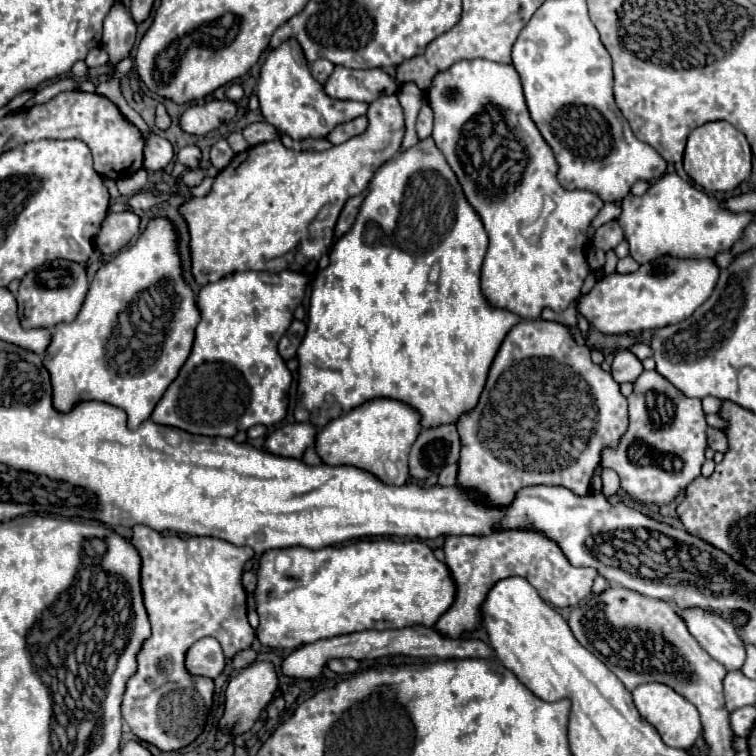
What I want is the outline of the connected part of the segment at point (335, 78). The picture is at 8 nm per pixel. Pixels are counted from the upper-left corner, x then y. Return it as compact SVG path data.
M335 67L333 75L323 85L325 93L333 99L351 99L371 103L381 95L395 95L395 81L381 69L347 69Z

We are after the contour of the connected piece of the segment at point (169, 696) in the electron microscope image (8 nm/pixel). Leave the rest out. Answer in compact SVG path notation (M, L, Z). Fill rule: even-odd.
M135 525L129 543L141 557L141 591L143 603L151 621L151 637L143 641L137 657L137 671L131 675L125 687L121 711L137 739L147 741L161 751L175 751L203 731L207 711L213 703L213 681L207 677L195 677L185 671L185 653L201 637L215 637L227 659L233 659L239 651L249 649L255 639L255 629L247 619L247 593L241 577L245 565L255 557L251 547L237 547L215 537L183 537L171 533L157 533L145 525Z

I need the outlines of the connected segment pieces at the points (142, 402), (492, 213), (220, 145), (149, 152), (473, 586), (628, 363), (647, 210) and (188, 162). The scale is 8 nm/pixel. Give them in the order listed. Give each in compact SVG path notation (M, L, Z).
M153 219L147 229L143 231L143 235L137 239L137 243L133 247L125 247L113 261L105 263L95 279L91 281L89 285L89 291L87 291L87 297L83 301L83 307L77 315L77 319L73 323L59 323L55 329L53 329L53 335L51 335L51 343L49 347L45 349L45 359L43 359L43 365L47 365L47 371L51 375L51 385L53 385L53 405L55 409L59 409L59 413L69 413L71 409L75 409L75 405L79 405L79 401L103 401L103 403L109 403L113 407L119 407L127 413L127 427L129 429L135 429L139 423L147 421L153 407L157 405L157 401L161 399L161 395L165 393L165 389L169 387L169 383L177 377L181 365L185 363L185 359L189 357L191 353L191 345L193 345L193 339L195 339L195 327L199 323L201 315L199 315L199 309L195 305L195 295L193 291L183 283L183 277L181 277L181 261L179 261L179 255L175 251L175 229L173 225L167 221L167 219Z
M487 59L459 61L451 69L439 73L433 79L433 87L431 87L427 99L429 99L429 105L435 111L435 127L433 127L435 145L439 145L439 151L447 157L447 163L451 165L453 173L457 175L457 181L459 181L459 185L461 185L461 189L467 197L467 203L481 217L483 227L489 235L489 249L487 249L485 261L483 261L483 269L481 269L481 293L483 293L483 297L489 301L491 307L511 311L511 313L519 315L521 319L537 319L545 307L559 307L559 313L563 313L563 309L567 309L581 295L583 281L589 273L589 265L587 265L583 249L587 245L587 229L589 229L591 221L597 217L597 213L601 211L603 201L597 195L593 195L591 191L567 191L559 185L559 181L557 181L557 161L553 157L551 147L545 143L539 129L535 127L535 123L529 117L525 97L523 97L523 89L521 89L521 81L519 81L519 75L517 75L513 65L501 65L501 63L487 61Z
M225 139L217 141L210 150L210 161L217 167L217 169L223 169L231 159L233 159L233 150L229 147L229 143Z
M153 133L151 139L145 143L145 151L143 153L145 153L145 163L143 163L145 169L161 171L173 159L173 145L165 137Z
M495 529L493 533L481 537L447 535L443 551L445 563L449 565L457 585L455 603L435 623L435 629L439 629L439 633L447 633L447 637L461 637L463 633L473 633L483 627L479 607L487 599L487 593L495 581L523 577L539 591L539 597L553 607L575 607L591 593L593 579L599 575L597 569L591 567L573 567L567 557L563 557L563 551L555 545L555 541L533 529Z
M627 349L619 351L613 359L613 365L611 365L611 375L617 383L634 383L637 379L637 375L641 375L641 371L644 368L641 367L641 361Z
M665 173L659 177L645 195L627 195L621 203L623 213L619 223L625 231L625 241L629 243L629 253L635 261L647 263L665 255L671 257L707 257L713 259L715 253L729 251L731 245L743 235L745 227L751 223L751 213L733 215L719 205L715 197L695 189L691 183L683 181L677 173Z
M187 145L177 153L177 159L187 167L187 169L197 169L201 161L201 151L197 145Z

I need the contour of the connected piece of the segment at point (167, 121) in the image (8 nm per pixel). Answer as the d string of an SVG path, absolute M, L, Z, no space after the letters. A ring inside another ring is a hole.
M159 103L156 107L156 115L155 115L155 120L156 120L156 126L160 130L166 130L169 128L171 124L171 119L169 115L166 113L165 106L162 105L162 103Z

